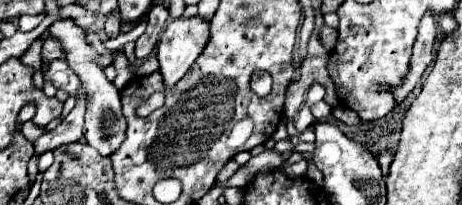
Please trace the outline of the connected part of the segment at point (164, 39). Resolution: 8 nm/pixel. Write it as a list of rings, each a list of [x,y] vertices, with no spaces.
[[[198,16],[172,20],[158,42],[158,64],[162,82],[172,88],[194,64],[208,42],[208,20]]]

